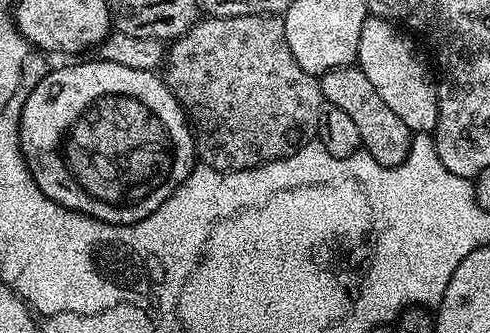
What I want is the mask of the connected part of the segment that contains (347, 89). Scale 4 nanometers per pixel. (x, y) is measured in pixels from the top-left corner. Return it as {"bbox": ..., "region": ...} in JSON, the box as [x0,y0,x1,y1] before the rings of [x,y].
{"bbox":[320,65,414,167],"region":[[[350,65],[347,67],[336,67],[326,71],[320,76],[322,100],[347,113],[351,117],[353,124],[359,128],[362,148],[379,161],[379,165],[384,167],[394,167],[399,165],[409,155],[409,150],[413,144],[414,132],[409,130],[399,117],[384,102],[379,93],[375,93],[375,85],[367,81],[367,73],[363,73],[360,67]]]}

